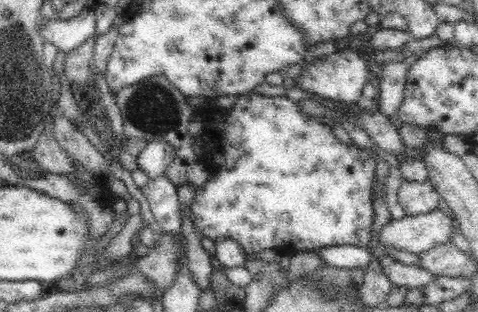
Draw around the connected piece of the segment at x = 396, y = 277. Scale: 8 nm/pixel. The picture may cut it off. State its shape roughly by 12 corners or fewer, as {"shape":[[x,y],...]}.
{"shape":[[386,252],[379,256],[390,282],[422,288],[436,277],[420,265],[406,265]]}

